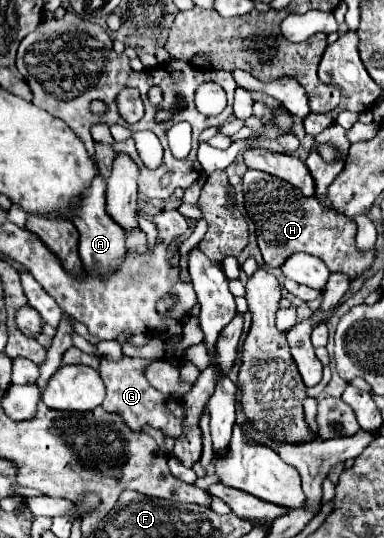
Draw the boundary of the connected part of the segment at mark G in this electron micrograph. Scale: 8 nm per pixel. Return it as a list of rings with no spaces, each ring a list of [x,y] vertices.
[[[122,357],[118,361],[102,359],[100,377],[106,385],[106,399],[104,399],[102,407],[108,413],[118,413],[122,417],[122,421],[136,433],[140,433],[144,425],[150,425],[150,427],[162,431],[166,437],[178,439],[184,433],[184,429],[182,429],[184,419],[186,419],[184,405],[180,399],[166,397],[148,383],[144,373],[152,361],[154,359],[138,359],[138,357]]]

